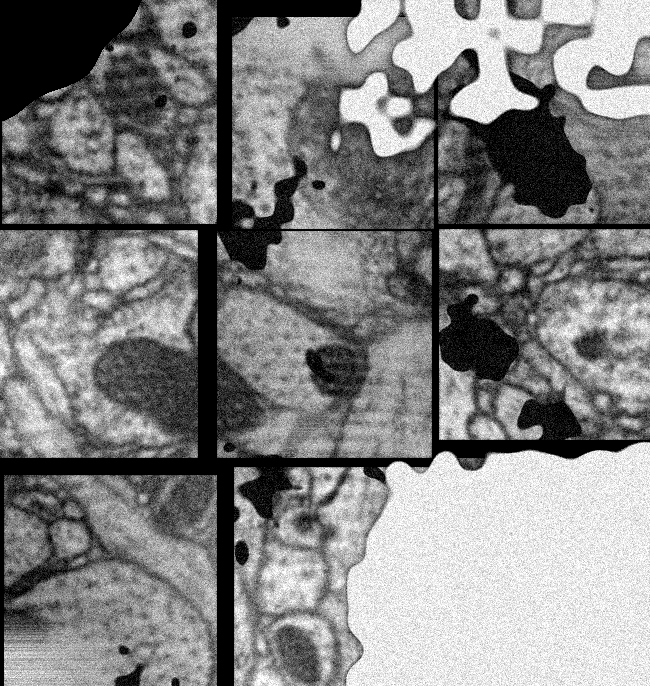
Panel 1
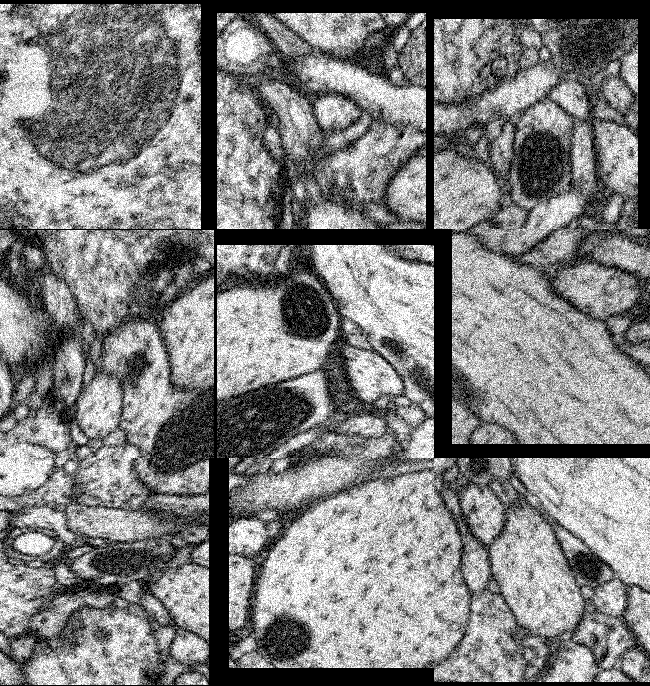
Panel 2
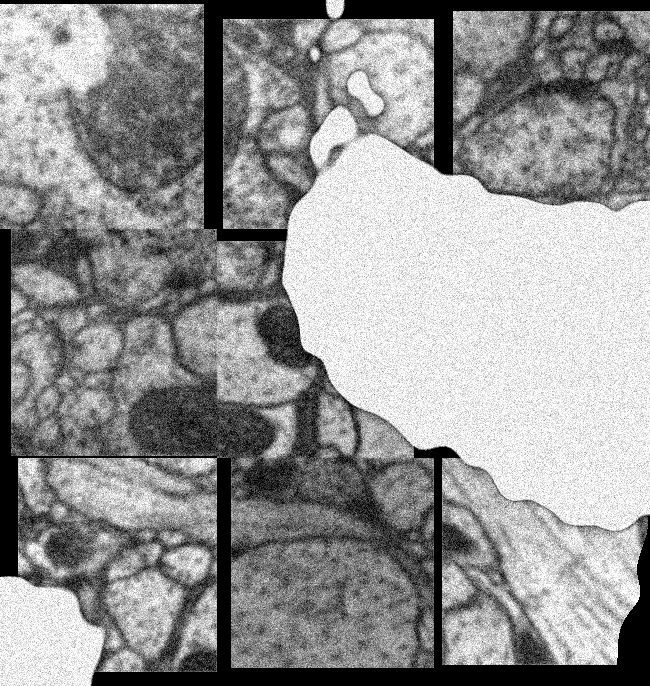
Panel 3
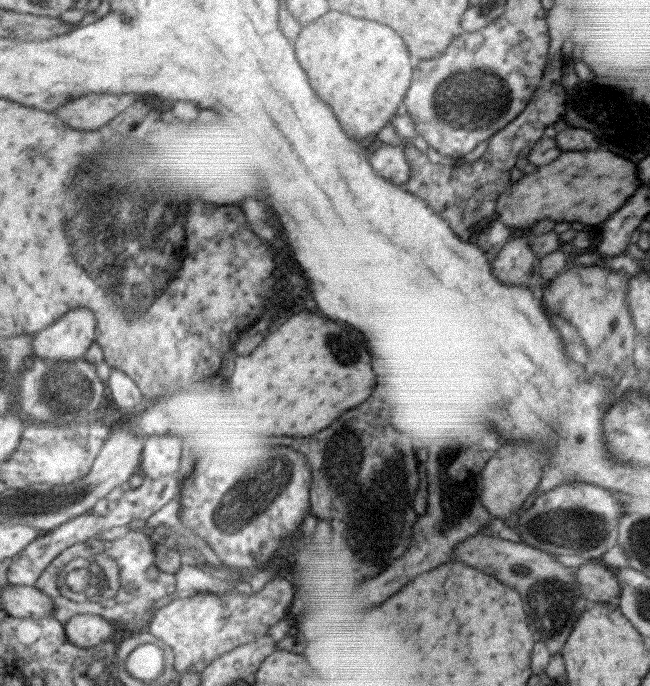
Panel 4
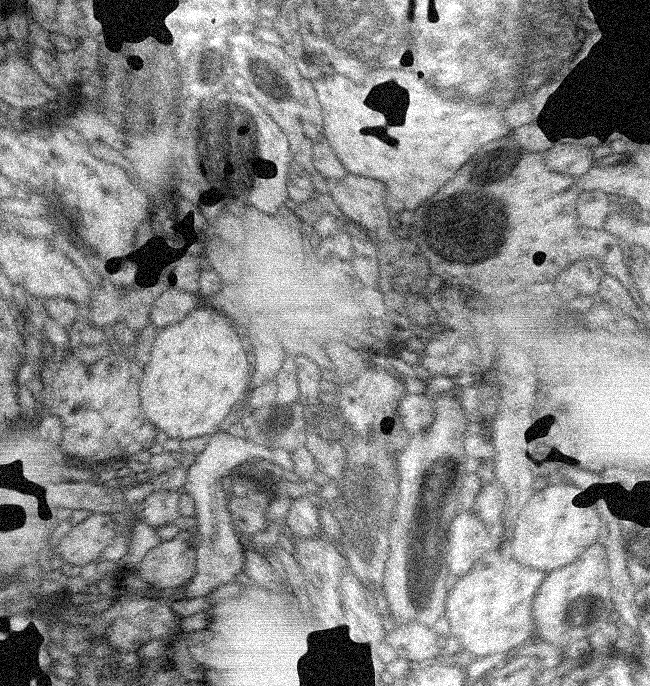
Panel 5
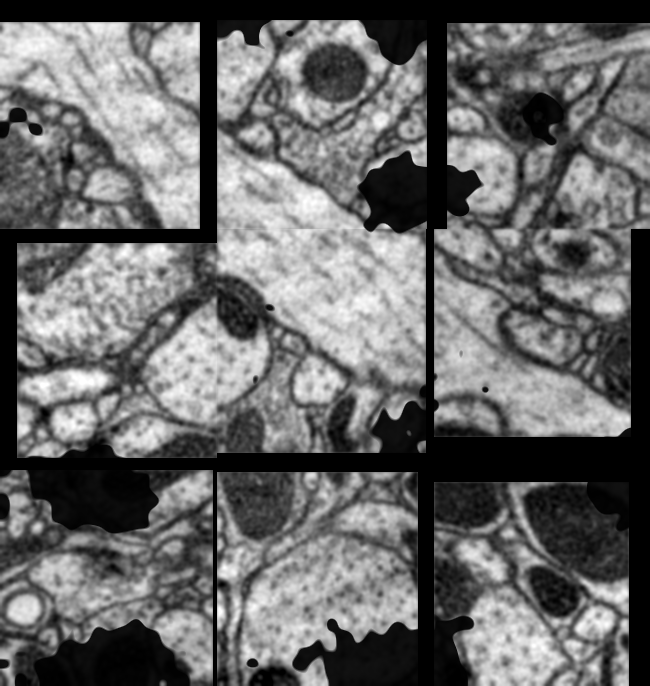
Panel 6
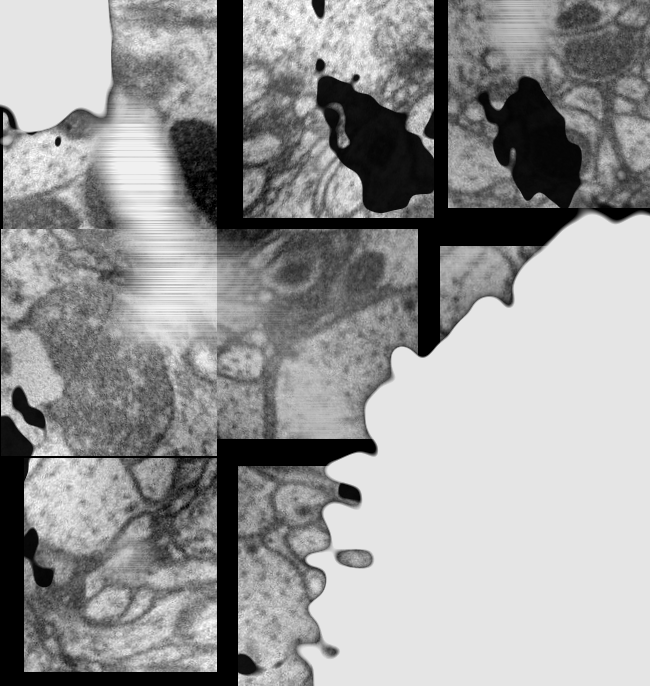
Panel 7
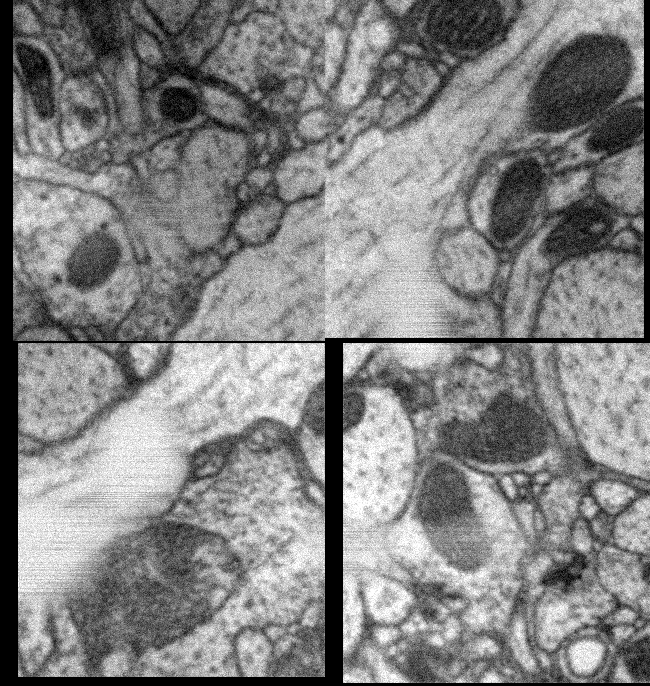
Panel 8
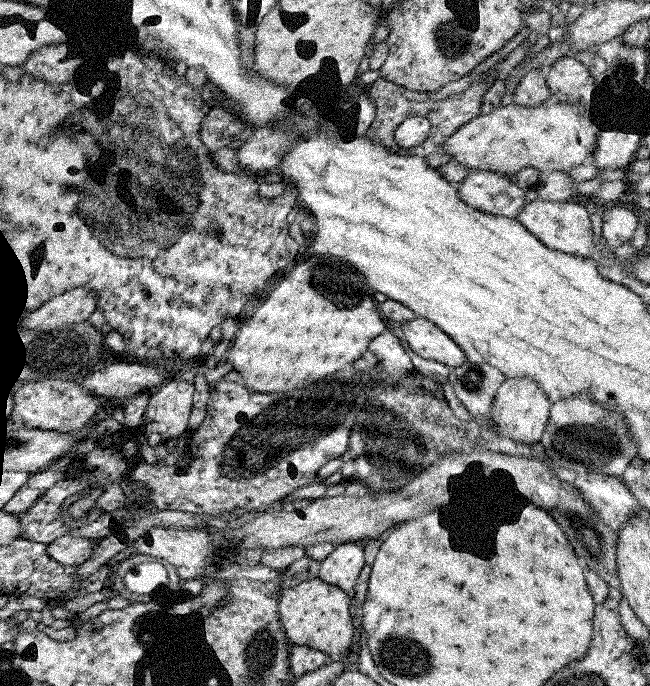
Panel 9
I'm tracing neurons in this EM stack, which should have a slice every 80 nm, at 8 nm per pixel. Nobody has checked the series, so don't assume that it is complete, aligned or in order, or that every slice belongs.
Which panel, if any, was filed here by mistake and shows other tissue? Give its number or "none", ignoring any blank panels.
5

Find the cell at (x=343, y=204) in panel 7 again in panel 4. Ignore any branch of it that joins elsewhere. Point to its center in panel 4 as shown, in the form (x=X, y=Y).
(x=161, y=458)

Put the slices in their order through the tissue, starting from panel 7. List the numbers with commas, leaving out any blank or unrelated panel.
7, 2, 3, 1, 9, 8, 6, 4

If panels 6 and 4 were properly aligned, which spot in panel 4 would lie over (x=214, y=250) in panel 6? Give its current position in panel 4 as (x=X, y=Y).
(x=305, y=271)

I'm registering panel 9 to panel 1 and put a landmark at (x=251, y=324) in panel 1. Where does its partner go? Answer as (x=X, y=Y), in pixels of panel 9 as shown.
(x=266, y=349)

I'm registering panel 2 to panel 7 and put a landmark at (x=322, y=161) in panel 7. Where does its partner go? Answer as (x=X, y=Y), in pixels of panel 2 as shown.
(x=69, y=377)

